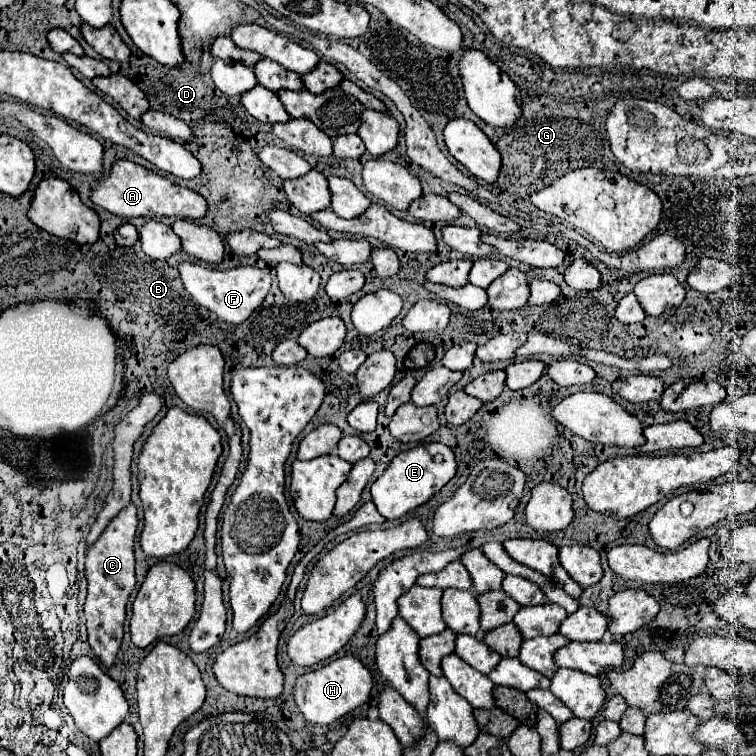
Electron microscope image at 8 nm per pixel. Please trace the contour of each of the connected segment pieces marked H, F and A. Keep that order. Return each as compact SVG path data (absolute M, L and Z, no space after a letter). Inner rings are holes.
M341 657L341 659L331 661L325 667L307 671L305 675L297 677L293 697L295 697L299 711L303 713L307 721L329 725L337 721L339 717L343 717L345 713L363 705L369 699L371 687L373 687L371 673L361 665L361 661L357 661L355 657Z
M185 261L179 265L179 277L185 289L199 305L207 307L209 311L215 311L221 321L233 325L243 323L261 305L271 287L269 269L257 269L251 265L241 265L233 269L213 269L207 265Z
M121 159L115 161L111 167L111 173L103 179L97 181L91 187L91 201L103 209L107 209L113 215L119 217L181 217L181 219L201 219L203 213L207 211L207 201L185 187L179 187L171 183L167 177L161 177L133 161Z

